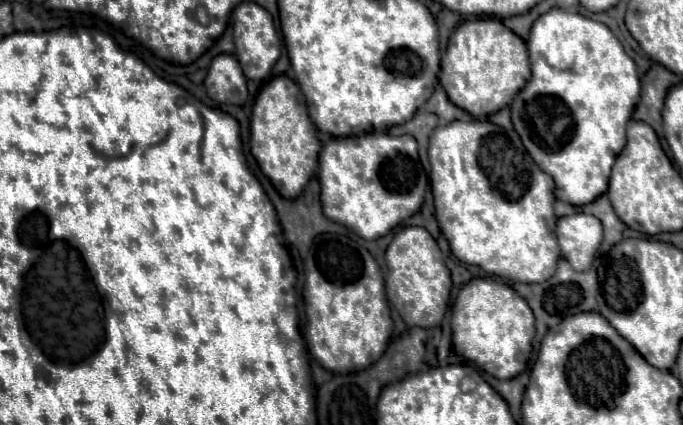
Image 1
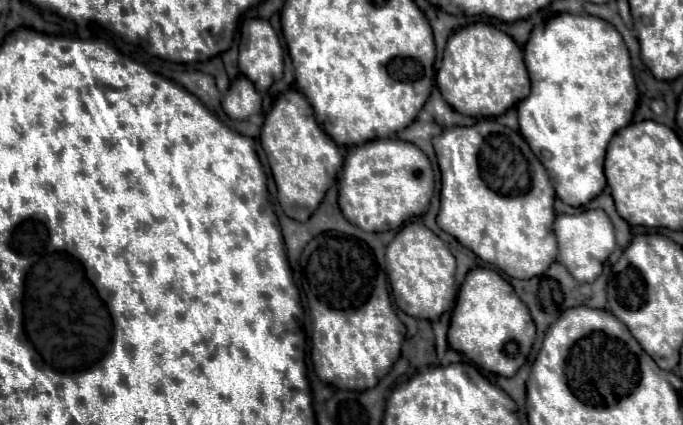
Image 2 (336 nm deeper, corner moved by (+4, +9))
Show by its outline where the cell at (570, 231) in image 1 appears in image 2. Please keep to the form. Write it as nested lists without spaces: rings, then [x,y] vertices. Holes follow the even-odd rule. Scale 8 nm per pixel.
[[[584,210],[580,214],[560,214],[554,220],[554,232],[558,240],[558,262],[568,268],[568,272],[578,282],[594,282],[604,268],[604,262],[616,248],[614,226],[604,210]]]

